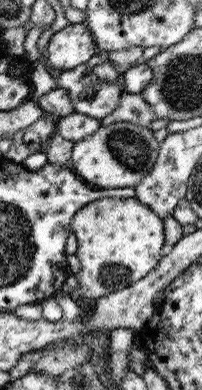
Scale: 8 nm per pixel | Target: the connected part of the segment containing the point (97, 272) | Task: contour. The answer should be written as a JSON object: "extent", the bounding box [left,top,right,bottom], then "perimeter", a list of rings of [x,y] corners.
{"extent":[59,196,165,302],"perimeter":[[[106,196],[88,202],[72,216],[70,230],[76,238],[74,255],[80,264],[75,274],[78,286],[59,293],[71,296],[70,292],[76,292],[93,302],[143,278],[156,268],[165,251],[162,220],[135,197]]]}

